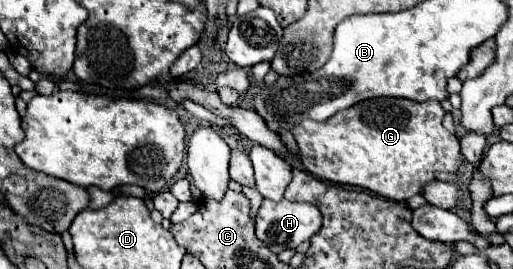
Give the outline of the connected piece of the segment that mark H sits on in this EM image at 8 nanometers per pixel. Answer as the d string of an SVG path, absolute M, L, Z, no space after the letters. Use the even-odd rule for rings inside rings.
M264 199L256 217L256 237L272 251L272 253L280 253L284 249L294 249L300 243L308 241L312 235L318 233L318 229L322 227L322 215L320 211L310 205L310 203L294 203L288 199L282 201L268 201Z

